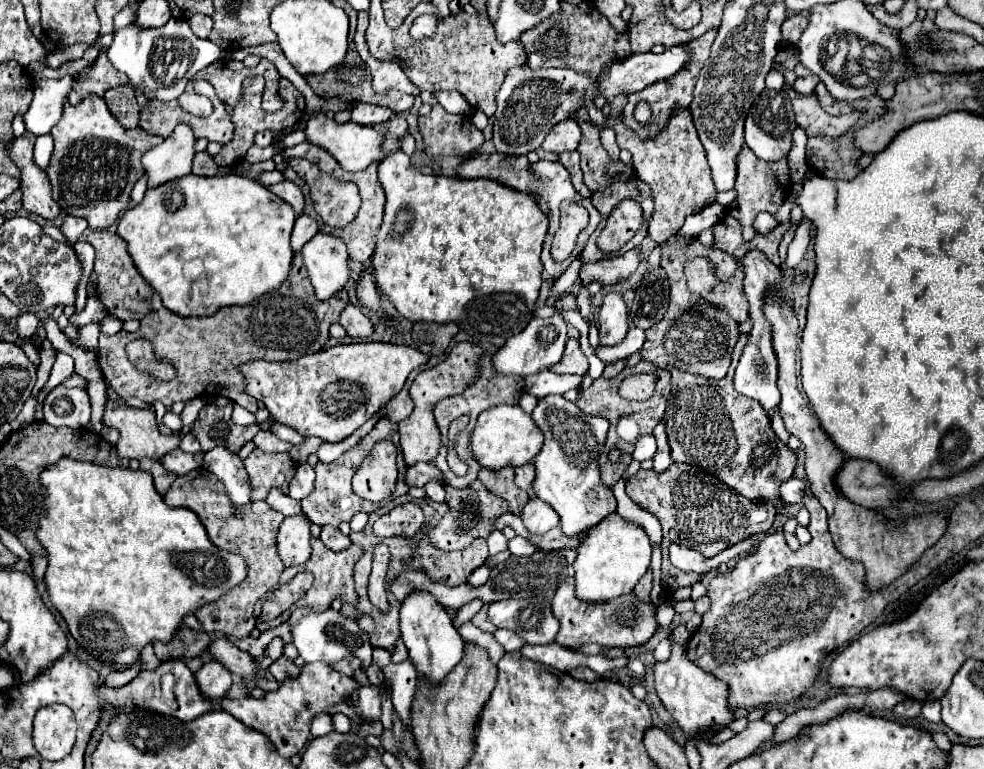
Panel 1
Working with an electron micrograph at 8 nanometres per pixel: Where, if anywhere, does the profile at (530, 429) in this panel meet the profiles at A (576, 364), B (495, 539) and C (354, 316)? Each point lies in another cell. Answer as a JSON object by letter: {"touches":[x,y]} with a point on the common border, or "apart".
{"A":"apart","B":"apart","C":"apart"}

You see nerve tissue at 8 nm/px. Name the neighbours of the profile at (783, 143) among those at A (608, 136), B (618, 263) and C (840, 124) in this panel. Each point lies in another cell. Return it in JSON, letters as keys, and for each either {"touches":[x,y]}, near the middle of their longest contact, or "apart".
{"A":"apart","B":"apart","C":{"touches":[791,106]}}

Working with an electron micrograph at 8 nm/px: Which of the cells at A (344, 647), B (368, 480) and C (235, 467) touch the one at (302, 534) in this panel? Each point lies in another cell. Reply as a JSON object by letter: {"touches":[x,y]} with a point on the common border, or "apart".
{"A":"apart","B":"apart","C":"apart"}

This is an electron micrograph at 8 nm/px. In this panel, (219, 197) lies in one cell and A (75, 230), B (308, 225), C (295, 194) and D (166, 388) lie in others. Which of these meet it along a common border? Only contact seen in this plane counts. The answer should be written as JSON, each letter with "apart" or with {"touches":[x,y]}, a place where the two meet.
{"A":"apart","B":{"touches":[291,235]},"C":{"touches":[281,198]},"D":{"touches":[233,306]}}

